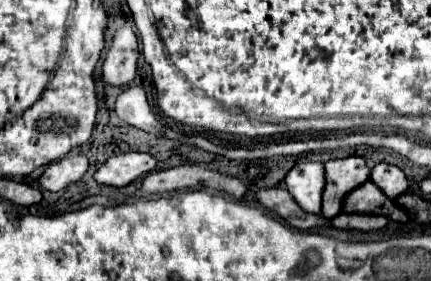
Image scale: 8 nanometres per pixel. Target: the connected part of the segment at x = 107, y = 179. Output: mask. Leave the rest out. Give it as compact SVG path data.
M126 152L126 154L118 154L108 158L94 174L94 178L100 184L108 184L108 186L128 186L132 180L136 180L142 174L152 172L158 166L156 158L150 154L142 154L142 152Z

